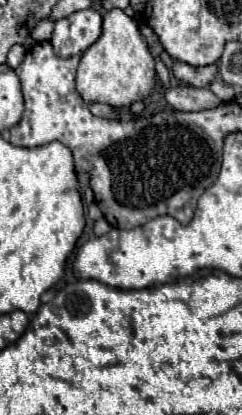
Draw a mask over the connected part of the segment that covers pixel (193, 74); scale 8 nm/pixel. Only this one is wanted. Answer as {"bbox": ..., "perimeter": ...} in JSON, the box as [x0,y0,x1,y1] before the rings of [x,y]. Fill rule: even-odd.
{"bbox":[161,50,217,88],"perimeter":[[[165,50],[161,52],[161,60],[175,74],[177,80],[181,80],[189,86],[195,86],[195,88],[203,88],[217,78],[217,64],[211,64],[207,68],[195,68],[191,64],[185,64],[185,62],[179,62],[179,60],[171,58]]]}

